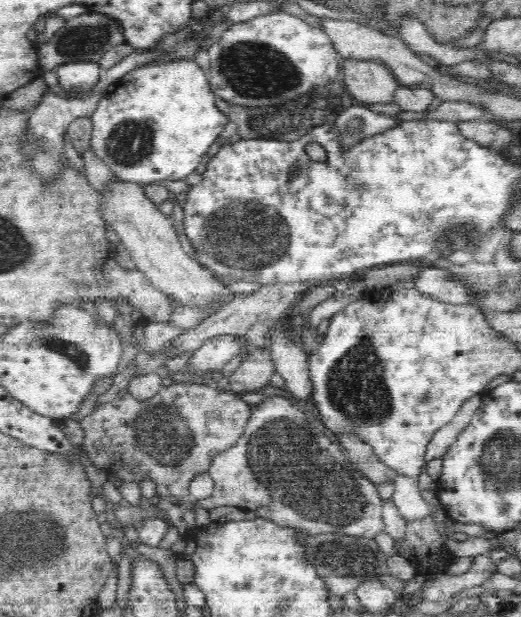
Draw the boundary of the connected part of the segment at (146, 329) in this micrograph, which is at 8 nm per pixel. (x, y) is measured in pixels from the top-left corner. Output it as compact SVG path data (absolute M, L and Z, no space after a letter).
M150 322L148 326L137 325L132 332L139 350L157 351L169 345L174 338L184 334L185 330L172 327L169 322Z

